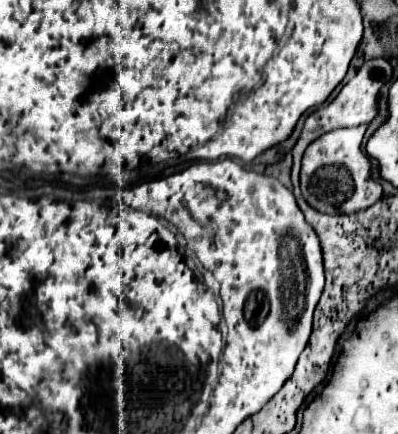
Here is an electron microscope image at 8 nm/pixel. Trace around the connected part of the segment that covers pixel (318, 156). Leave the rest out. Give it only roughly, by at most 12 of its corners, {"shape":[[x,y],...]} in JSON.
{"shape":[[368,124],[306,148],[304,198],[350,214],[382,198],[360,148]]}

